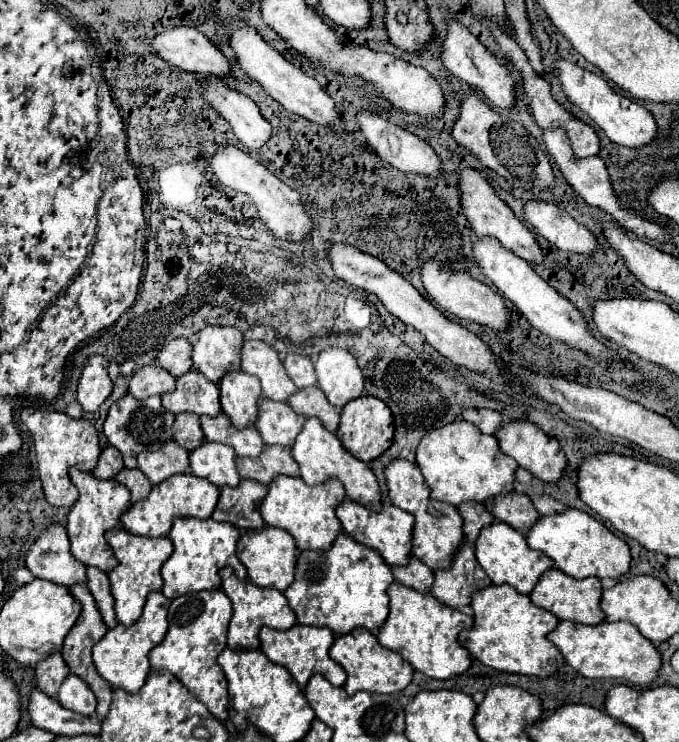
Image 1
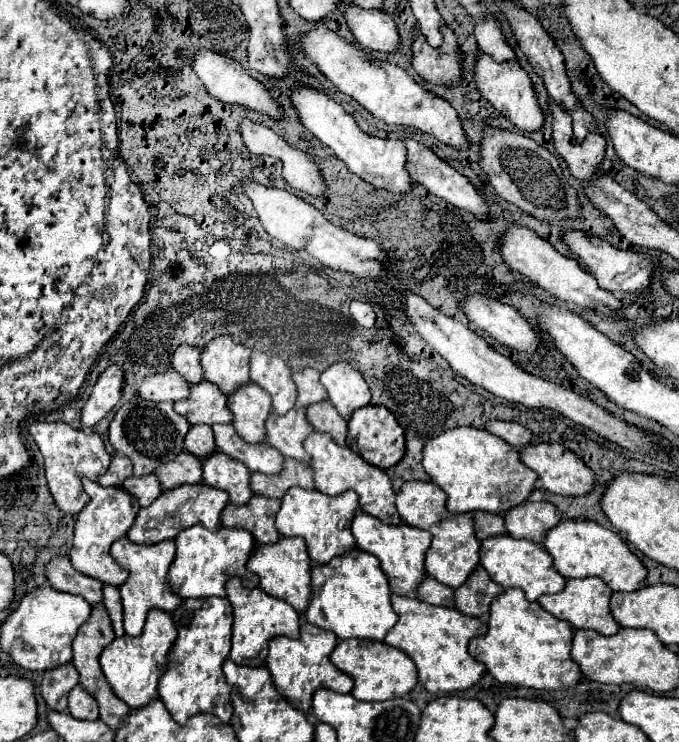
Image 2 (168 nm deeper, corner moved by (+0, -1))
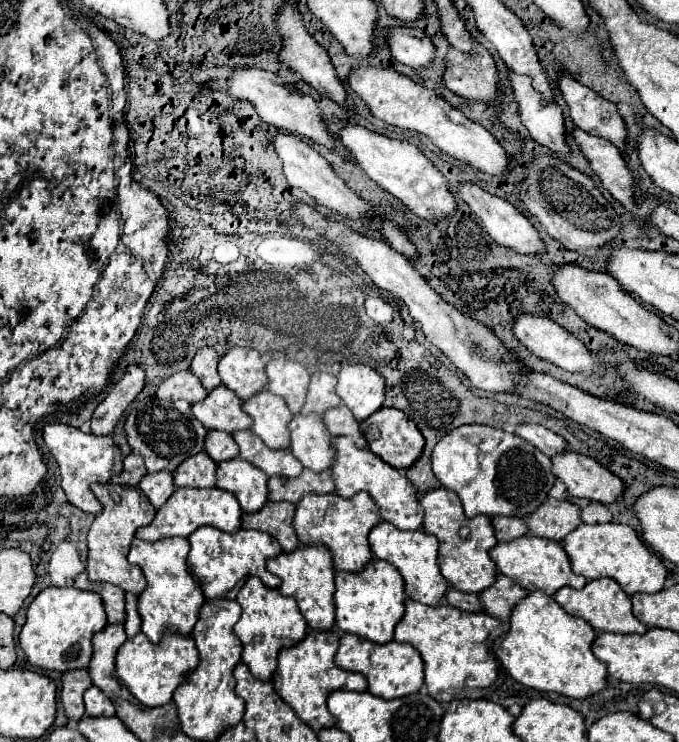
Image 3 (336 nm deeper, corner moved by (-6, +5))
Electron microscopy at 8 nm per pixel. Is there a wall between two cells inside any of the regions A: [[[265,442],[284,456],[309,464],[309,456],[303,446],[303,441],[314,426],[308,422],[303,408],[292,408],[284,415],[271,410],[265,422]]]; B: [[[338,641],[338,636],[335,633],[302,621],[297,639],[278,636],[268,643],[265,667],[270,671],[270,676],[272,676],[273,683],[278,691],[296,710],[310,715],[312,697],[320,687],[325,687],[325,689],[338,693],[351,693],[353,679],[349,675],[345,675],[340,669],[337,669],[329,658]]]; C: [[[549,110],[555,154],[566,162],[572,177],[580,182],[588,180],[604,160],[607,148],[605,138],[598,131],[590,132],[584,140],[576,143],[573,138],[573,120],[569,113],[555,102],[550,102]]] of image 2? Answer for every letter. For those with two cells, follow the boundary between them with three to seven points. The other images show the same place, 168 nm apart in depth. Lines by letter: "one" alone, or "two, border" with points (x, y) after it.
A: one
B: one
C: one

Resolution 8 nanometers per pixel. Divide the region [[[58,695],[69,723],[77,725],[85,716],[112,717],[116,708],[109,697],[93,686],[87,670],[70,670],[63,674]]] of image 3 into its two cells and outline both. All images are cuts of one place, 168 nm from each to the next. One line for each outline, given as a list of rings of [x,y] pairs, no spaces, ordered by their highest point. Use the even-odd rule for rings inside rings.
[[[70,670],[63,674],[58,695],[69,723],[77,725],[86,716],[84,693],[93,686],[87,670]]]
[[[92,686],[84,693],[86,716],[89,717],[112,717],[116,714],[116,708],[109,697],[98,687]]]

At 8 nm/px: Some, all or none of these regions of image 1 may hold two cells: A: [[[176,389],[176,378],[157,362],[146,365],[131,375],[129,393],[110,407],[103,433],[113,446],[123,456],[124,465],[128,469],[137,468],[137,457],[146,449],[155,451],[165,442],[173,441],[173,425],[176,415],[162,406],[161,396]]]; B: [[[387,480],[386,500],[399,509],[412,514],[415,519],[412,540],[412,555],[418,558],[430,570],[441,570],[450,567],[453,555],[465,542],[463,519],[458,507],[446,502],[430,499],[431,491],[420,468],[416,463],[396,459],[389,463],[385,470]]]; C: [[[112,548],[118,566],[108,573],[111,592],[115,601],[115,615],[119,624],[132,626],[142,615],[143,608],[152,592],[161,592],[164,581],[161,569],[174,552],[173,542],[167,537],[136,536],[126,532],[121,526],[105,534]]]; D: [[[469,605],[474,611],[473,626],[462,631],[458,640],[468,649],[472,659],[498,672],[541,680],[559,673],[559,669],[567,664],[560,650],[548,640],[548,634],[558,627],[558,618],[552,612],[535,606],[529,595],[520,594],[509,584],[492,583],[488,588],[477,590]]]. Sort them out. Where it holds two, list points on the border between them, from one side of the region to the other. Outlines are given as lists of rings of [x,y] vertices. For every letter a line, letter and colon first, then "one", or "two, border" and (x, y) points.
A: two, border (128, 393), (140, 399), (154, 394), (160, 397)
B: one
C: one
D: one

